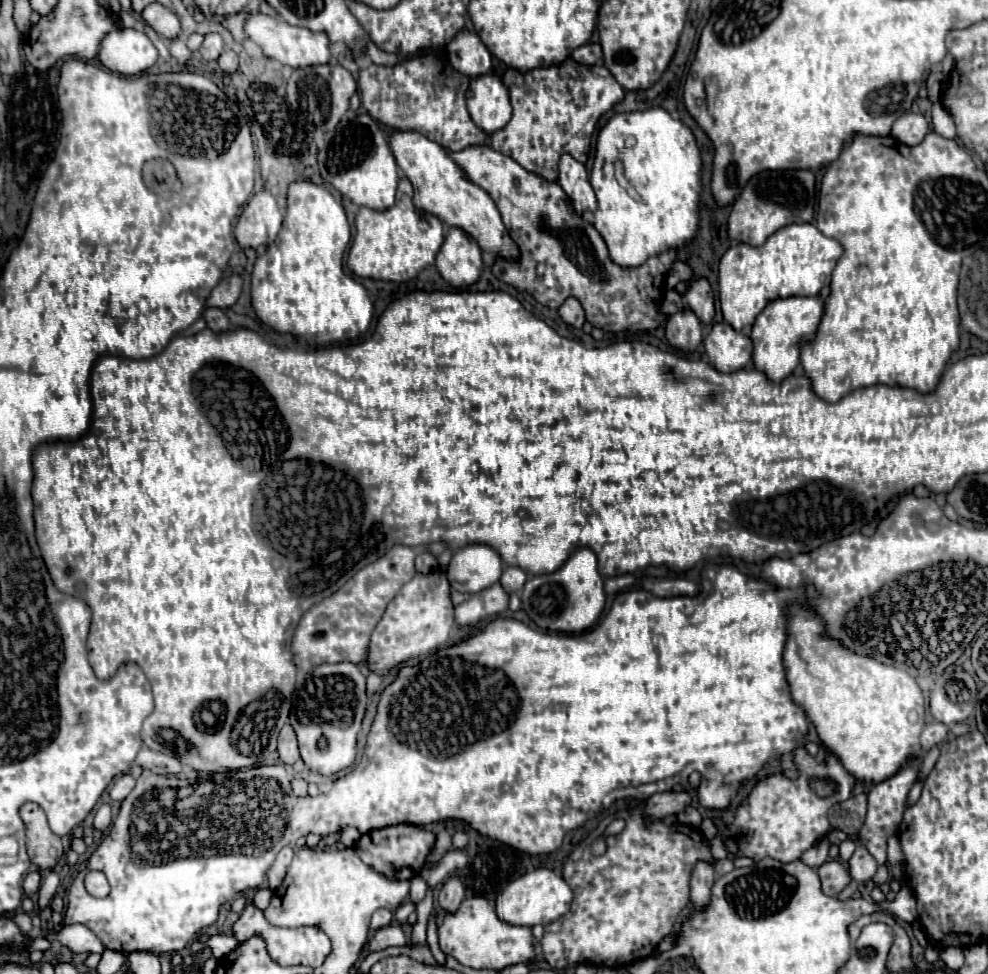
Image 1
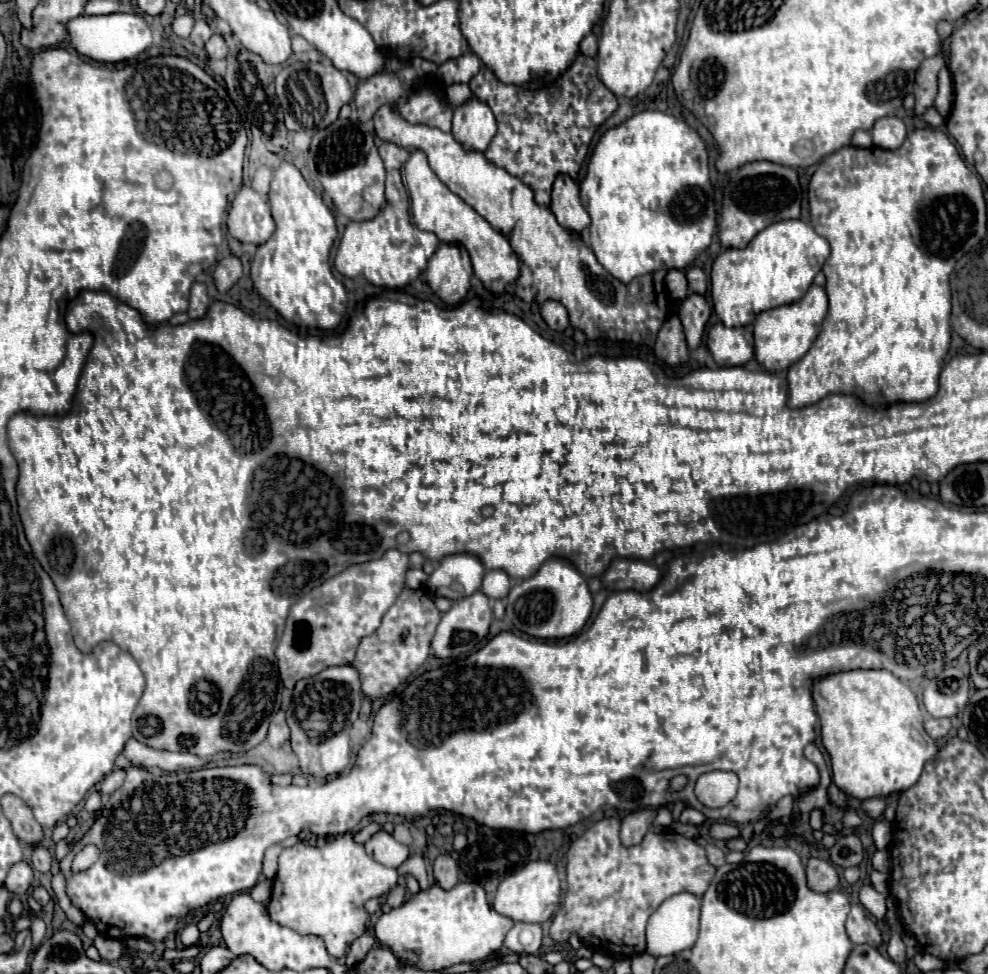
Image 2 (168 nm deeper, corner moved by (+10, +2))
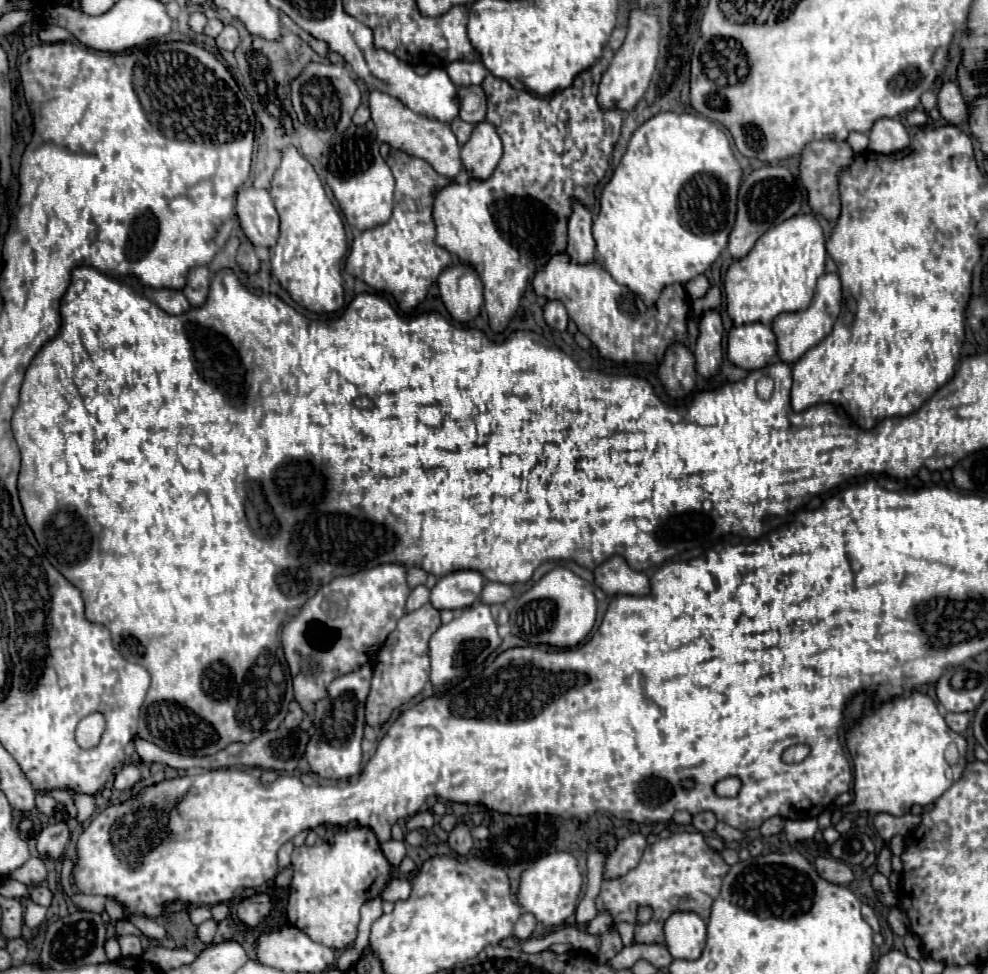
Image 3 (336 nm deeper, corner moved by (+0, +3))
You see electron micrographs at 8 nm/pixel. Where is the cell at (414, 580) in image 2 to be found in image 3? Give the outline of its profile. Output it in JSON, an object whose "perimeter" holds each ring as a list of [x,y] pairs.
{"perimeter":[[[416,586],[416,588],[410,592],[410,596],[408,596],[408,602],[406,602],[406,614],[418,610],[420,606],[424,606],[424,604],[428,602],[428,598],[430,598],[430,590],[428,590],[426,586]]]}

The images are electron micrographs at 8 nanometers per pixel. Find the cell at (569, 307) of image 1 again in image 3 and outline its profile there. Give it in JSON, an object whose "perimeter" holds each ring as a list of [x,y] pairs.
{"perimeter":[[[550,300],[544,306],[544,320],[550,328],[564,332],[568,326],[568,312],[560,300]]]}

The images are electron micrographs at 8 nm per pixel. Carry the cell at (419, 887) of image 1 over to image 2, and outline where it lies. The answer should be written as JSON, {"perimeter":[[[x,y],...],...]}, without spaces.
{"perimeter":[[[396,885],[392,889],[392,893],[388,893],[388,897],[386,897],[386,903],[390,907],[400,907],[404,901],[406,901],[406,887],[404,885]]]}

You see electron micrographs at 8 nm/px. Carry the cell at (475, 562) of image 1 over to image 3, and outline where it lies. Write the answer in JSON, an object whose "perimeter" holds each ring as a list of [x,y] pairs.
{"perimeter":[[[458,570],[446,574],[430,590],[430,604],[436,610],[462,610],[478,600],[482,584],[482,574],[474,570]]]}

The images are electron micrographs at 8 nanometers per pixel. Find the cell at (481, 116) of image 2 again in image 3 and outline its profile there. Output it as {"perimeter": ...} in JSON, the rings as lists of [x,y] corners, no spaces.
{"perimeter":[[[482,122],[472,132],[472,138],[462,146],[462,166],[472,180],[488,180],[502,156],[502,140],[496,128]]]}

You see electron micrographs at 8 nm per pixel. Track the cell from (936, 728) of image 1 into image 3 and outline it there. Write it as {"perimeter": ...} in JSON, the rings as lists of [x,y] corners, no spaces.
{"perimeter":[[[948,712],[948,714],[946,714],[946,722],[948,722],[948,726],[950,726],[954,732],[964,732],[964,730],[968,728],[970,716],[968,716],[968,714],[952,714],[952,712]]]}

